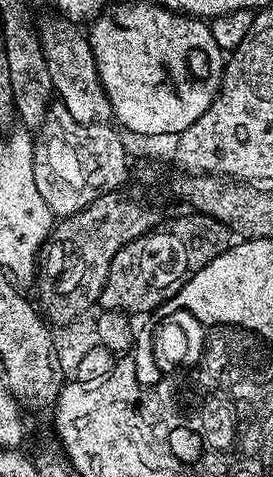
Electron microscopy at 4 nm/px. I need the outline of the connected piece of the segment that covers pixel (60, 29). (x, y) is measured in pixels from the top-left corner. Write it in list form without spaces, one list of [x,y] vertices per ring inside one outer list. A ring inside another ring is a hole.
[[[56,17],[45,18],[42,22],[40,19],[39,22],[42,54],[46,60],[48,75],[51,76],[53,93],[59,99],[60,105],[65,106],[67,112],[75,116],[75,120],[79,120],[79,124],[96,126],[108,123],[113,118],[113,109],[99,80],[99,72],[86,31],[69,18]]]

